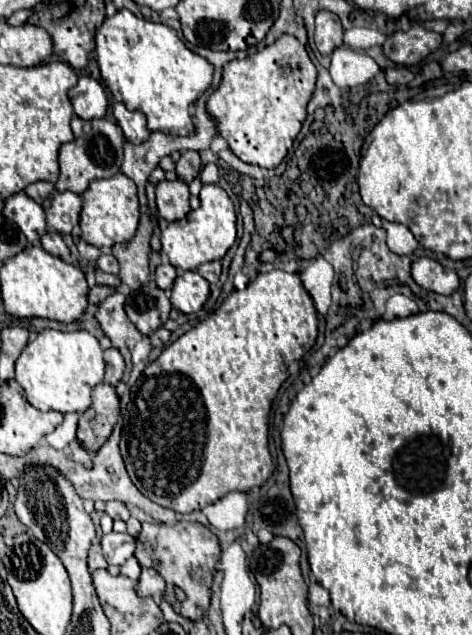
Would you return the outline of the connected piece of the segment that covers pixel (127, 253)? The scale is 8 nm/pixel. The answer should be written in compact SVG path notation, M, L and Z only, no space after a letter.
M148 182L146 185L147 209L141 215L139 229L135 237L127 243L113 245L113 255L117 257L121 271L119 279L129 287L129 289L139 289L141 285L149 283L149 255L151 255L151 235L157 227L159 215L155 207L155 188Z

